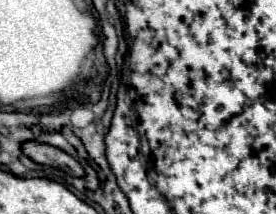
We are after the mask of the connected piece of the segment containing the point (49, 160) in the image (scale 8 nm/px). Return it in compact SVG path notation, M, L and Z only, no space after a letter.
M23 143L23 153L29 159L33 159L35 163L61 169L63 173L67 173L71 177L85 177L83 167L71 155L63 153L57 147L51 147L51 145L45 145L45 143Z

